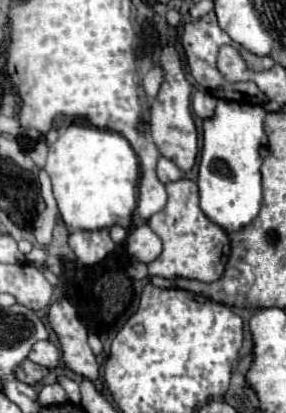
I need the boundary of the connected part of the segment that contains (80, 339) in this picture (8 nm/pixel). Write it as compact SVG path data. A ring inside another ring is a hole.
M58 299L50 305L48 311L48 323L52 331L58 335L60 351L62 351L62 363L76 375L84 375L90 381L94 381L96 389L102 391L102 381L98 373L98 363L88 347L88 335L86 327L82 325L76 307L68 299Z

